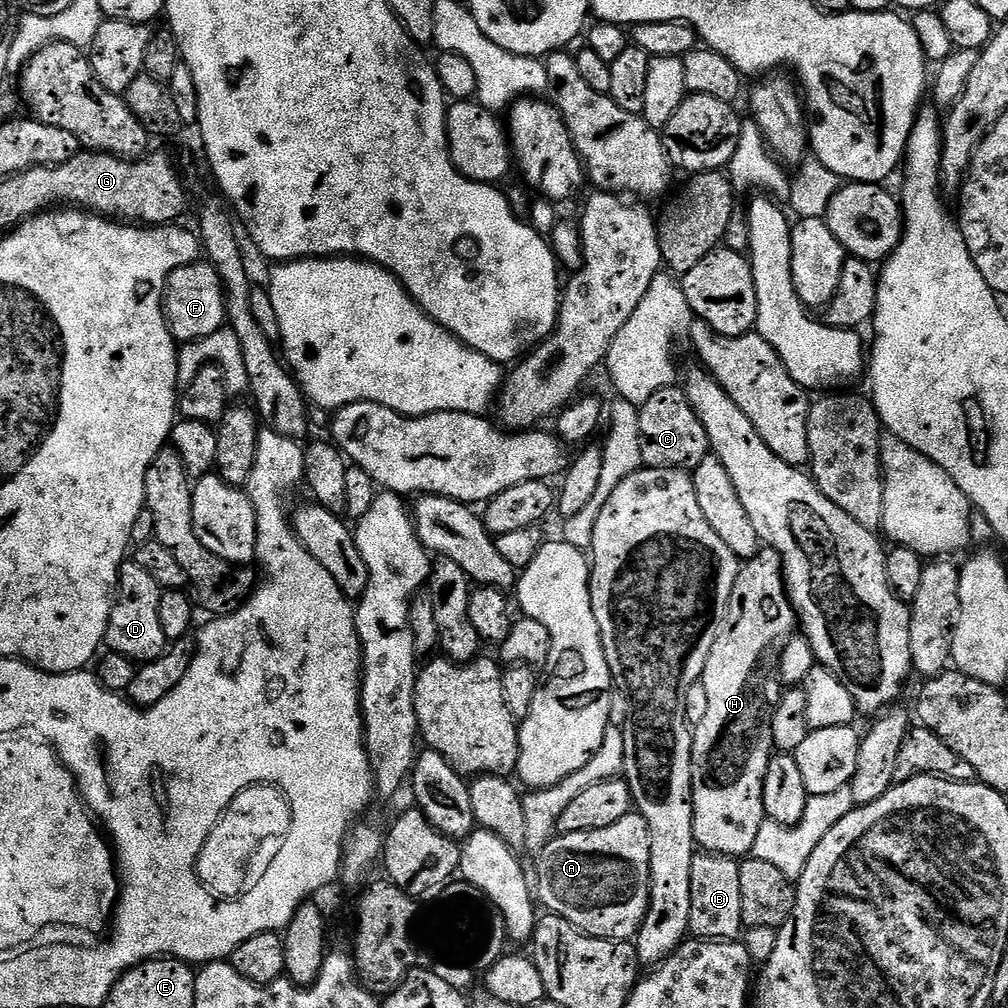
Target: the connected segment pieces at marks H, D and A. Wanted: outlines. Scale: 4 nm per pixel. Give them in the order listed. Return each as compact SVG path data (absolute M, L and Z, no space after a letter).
M761 547L753 560L743 561L738 582L730 594L718 638L710 646L702 683L706 690L706 715L692 733L692 805L697 849L714 856L744 858L751 853L754 838L764 825L762 790L766 766L774 755L772 719L782 695L780 659L798 628L798 617L784 587L784 566L773 548Z
M135 562L120 565L120 577L116 579L116 595L112 601L112 613L108 623L106 648L109 652L117 652L130 658L137 665L149 664L164 655L164 649L170 641L162 634L162 622L158 622L158 606L162 589L142 566Z
M629 814L614 826L606 826L602 830L590 830L589 832L579 832L578 834L557 835L539 849L540 861L536 864L536 880L534 876L534 892L539 903L544 904L549 913L553 916L561 916L566 922L570 922L578 932L583 932L586 936L593 936L599 940L626 940L631 941L639 932L644 915L648 909L648 883L650 882L650 834L646 822L639 814Z

